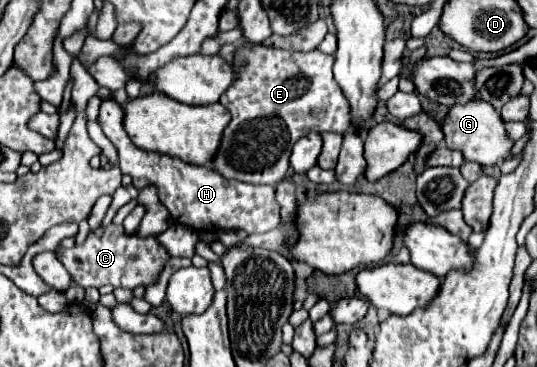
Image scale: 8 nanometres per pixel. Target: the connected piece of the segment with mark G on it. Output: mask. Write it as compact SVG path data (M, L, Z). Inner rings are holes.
M471 100L467 104L453 106L443 120L443 132L447 148L463 152L463 158L467 162L477 162L481 166L495 166L511 156L513 140L505 130L505 122L501 114L485 100Z

